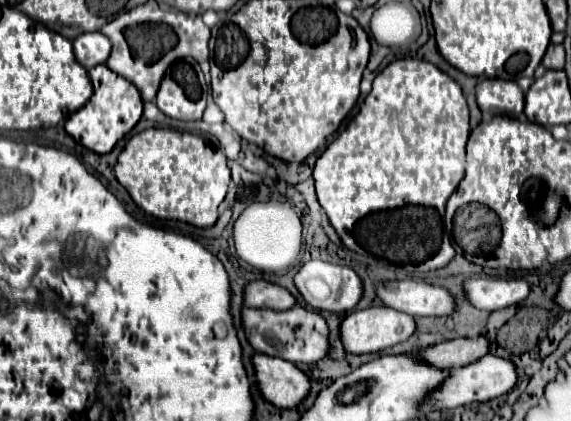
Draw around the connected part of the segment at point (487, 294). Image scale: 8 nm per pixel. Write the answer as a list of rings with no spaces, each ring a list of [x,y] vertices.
[[[467,279],[467,299],[485,311],[497,311],[521,303],[529,293],[525,279]]]

